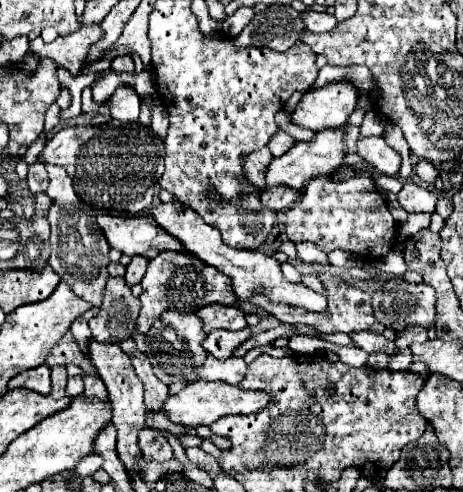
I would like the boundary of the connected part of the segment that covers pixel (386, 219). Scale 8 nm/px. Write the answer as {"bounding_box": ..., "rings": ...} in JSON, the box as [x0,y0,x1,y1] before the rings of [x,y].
{"bounding_box":[285,176,396,260],"rings":[[[356,176],[344,182],[328,178],[310,180],[300,200],[286,212],[285,225],[292,242],[314,242],[324,252],[340,248],[364,254],[366,260],[384,256],[396,240],[396,222],[370,176]]]}

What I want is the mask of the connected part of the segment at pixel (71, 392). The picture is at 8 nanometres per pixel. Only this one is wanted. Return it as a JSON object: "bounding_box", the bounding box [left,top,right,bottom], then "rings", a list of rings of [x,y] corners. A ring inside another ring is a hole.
{"bounding_box":[66,376,84,398],"rings":[[[74,376],[74,378],[68,378],[68,386],[66,386],[66,394],[70,398],[74,396],[80,396],[84,392],[84,382],[82,382],[82,376]]]}

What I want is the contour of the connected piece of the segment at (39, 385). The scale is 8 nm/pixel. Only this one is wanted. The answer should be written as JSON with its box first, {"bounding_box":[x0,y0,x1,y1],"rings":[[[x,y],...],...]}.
{"bounding_box":[8,364,50,394],"rings":[[[42,364],[40,368],[32,368],[32,372],[20,372],[20,376],[14,376],[8,382],[8,388],[28,388],[38,394],[50,394],[50,368]]]}

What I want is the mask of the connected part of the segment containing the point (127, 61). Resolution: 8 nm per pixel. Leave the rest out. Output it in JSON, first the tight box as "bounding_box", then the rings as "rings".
{"bounding_box":[112,54,134,72],"rings":[[[128,54],[126,56],[118,56],[112,62],[112,70],[118,70],[118,72],[134,72],[134,62],[132,62],[132,58]]]}

